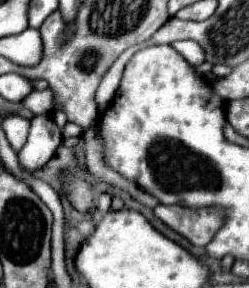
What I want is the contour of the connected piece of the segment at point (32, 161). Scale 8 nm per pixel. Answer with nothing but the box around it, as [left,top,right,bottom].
[17,114,61,174]

